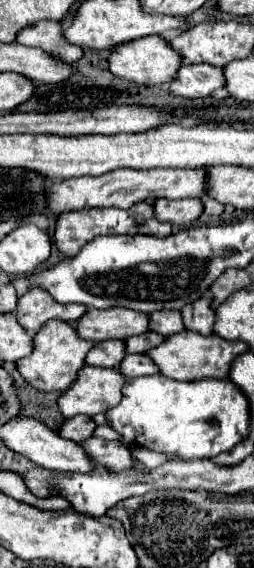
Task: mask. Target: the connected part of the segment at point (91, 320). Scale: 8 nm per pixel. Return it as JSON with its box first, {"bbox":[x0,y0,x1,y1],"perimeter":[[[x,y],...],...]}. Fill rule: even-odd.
{"bbox":[76,309,148,339],"perimeter":[[[88,309],[76,323],[80,337],[110,335],[108,339],[124,339],[148,331],[146,313],[132,313],[132,309]]]}

